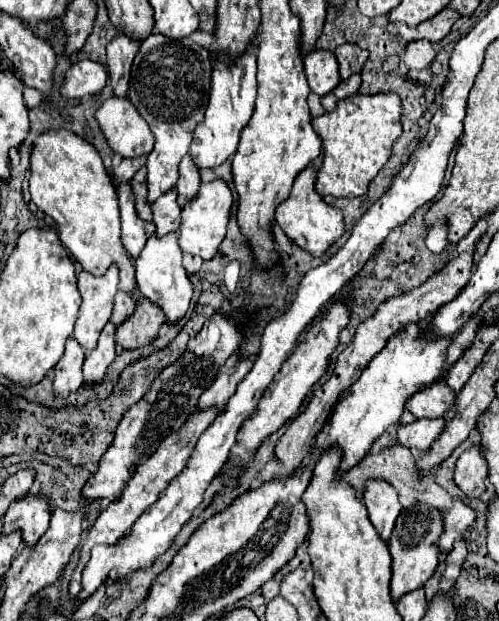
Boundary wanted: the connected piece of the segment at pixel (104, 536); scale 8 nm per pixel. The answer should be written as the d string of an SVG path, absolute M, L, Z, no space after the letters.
M205 410L205 412L201 412L201 414L197 414L197 412L191 414L191 416L187 418L185 426L183 426L177 434L171 434L169 438L165 438L165 440L161 442L161 446L157 448L157 452L155 452L147 462L143 462L143 464L135 470L133 478L129 480L129 484L127 484L125 490L123 490L121 500L115 502L115 504L109 504L109 506L99 514L99 518L95 520L95 524L91 526L91 530L89 530L89 534L87 534L87 540L85 540L83 546L81 546L79 562L77 562L77 568L73 570L73 578L71 578L71 582L69 582L69 598L75 598L75 596L81 592L81 570L85 568L85 562L89 560L89 550L91 550L95 544L113 544L121 534L125 534L125 530L129 530L129 528L133 526L133 522L135 522L153 502L157 502L161 490L171 482L171 478L175 478L175 476L185 468L185 462L189 460L189 454L193 452L193 446L195 446L197 438L199 438L201 432L213 422L213 418L215 418L215 416L213 416L213 410Z

